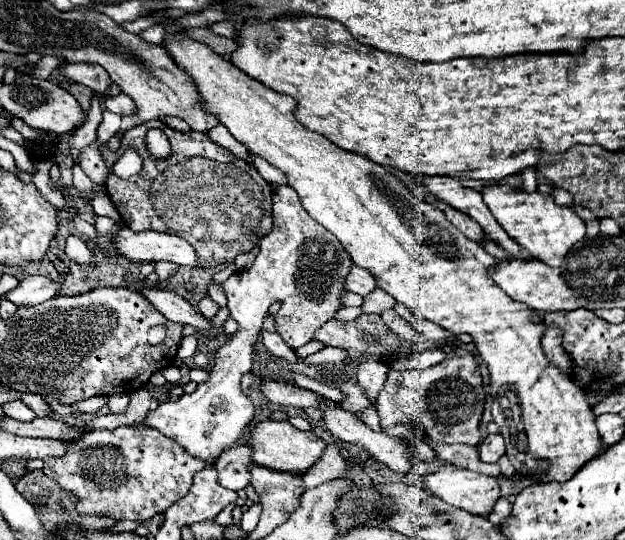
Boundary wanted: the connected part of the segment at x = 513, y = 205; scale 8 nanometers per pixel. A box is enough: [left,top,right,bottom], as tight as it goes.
[482,186,586,266]

